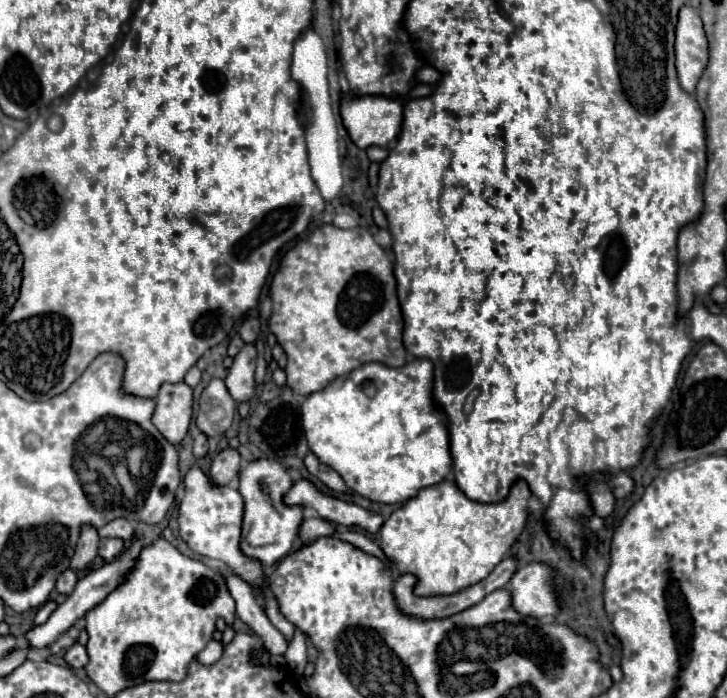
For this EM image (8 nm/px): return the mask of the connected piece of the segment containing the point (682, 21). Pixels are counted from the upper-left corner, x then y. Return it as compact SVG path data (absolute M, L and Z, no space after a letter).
M690 5L682 7L676 25L676 69L684 91L694 93L708 63L708 41L702 19Z

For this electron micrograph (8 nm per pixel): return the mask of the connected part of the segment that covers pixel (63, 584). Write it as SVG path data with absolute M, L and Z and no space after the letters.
M66 569L66 571L58 577L56 591L58 591L58 593L64 593L64 595L70 595L72 589L74 589L74 585L76 585L76 581L78 581L76 573L74 573L72 569Z

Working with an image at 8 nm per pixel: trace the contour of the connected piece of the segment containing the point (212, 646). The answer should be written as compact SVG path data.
M210 641L210 643L196 655L196 661L200 661L202 665L212 665L212 663L216 663L220 657L222 657L222 645L220 645L220 641Z

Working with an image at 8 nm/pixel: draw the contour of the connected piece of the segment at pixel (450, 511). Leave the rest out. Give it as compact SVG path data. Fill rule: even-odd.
M524 479L514 481L510 493L504 501L498 503L478 503L468 499L454 481L440 481L432 487L422 489L416 497L408 499L400 509L396 509L380 529L380 547L384 549L390 563L394 563L396 571L414 571L418 579L422 579L422 595L434 595L434 591L460 591L462 587L470 587L482 581L490 571L508 555L512 543L522 533L528 521L528 501L532 493Z

